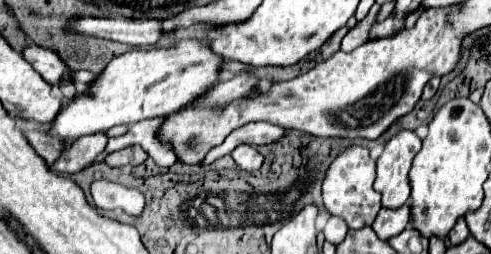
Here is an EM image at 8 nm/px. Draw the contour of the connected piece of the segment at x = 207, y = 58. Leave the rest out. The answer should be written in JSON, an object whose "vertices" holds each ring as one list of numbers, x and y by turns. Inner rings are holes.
{"vertices":[[195,40,179,42,173,48,129,50,113,58,89,84,87,92,75,94,75,98,59,110,47,134,61,140,75,140,85,134,107,132,119,124,135,124,139,120,173,114,201,96,215,82,219,68,221,58]]}

